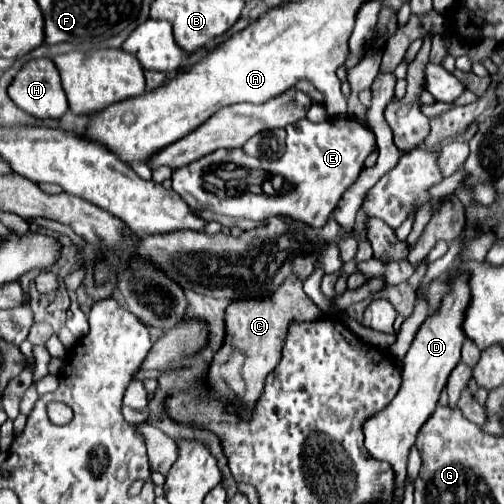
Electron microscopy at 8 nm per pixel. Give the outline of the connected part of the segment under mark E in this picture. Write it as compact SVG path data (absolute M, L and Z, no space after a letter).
M339 116L327 118L325 122L313 124L309 120L299 120L291 126L287 126L287 152L273 162L257 160L253 156L243 154L241 148L235 150L215 150L197 162L177 168L171 174L173 190L181 194L181 198L191 206L199 210L211 210L215 214L223 216L237 216L237 218L249 218L249 220L263 220L271 214L287 214L295 220L301 220L313 228L323 228L333 214L337 202L341 200L343 192L357 180L357 176L363 170L365 158L375 148L375 136L365 130L353 116L341 120Z

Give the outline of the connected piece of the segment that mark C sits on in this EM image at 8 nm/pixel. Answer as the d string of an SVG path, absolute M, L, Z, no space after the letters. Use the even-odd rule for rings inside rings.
M295 274L285 278L285 282L273 294L263 296L261 300L257 298L231 300L231 304L225 308L225 340L223 346L215 352L213 364L209 368L209 382L215 394L225 400L253 408L255 400L263 392L267 372L271 372L281 358L281 348L285 344L289 322L291 320L313 322L317 320L317 316L321 316L321 310L303 292L303 282Z

